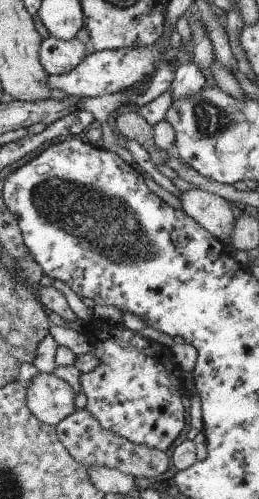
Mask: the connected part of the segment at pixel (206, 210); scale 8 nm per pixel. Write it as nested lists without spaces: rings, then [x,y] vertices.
[[[193,188],[179,195],[182,210],[195,219],[220,241],[227,244],[231,240],[235,217],[228,203],[221,195]]]

